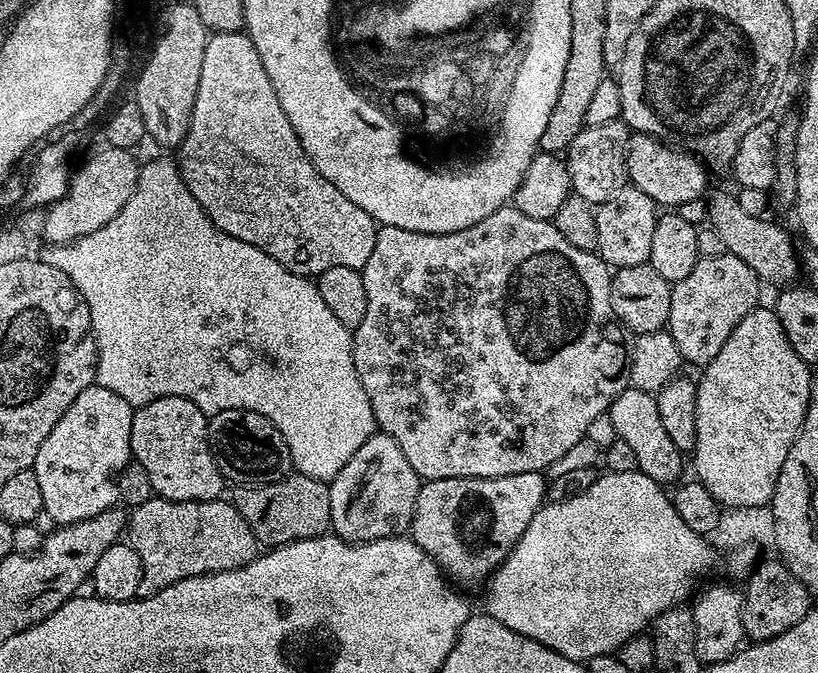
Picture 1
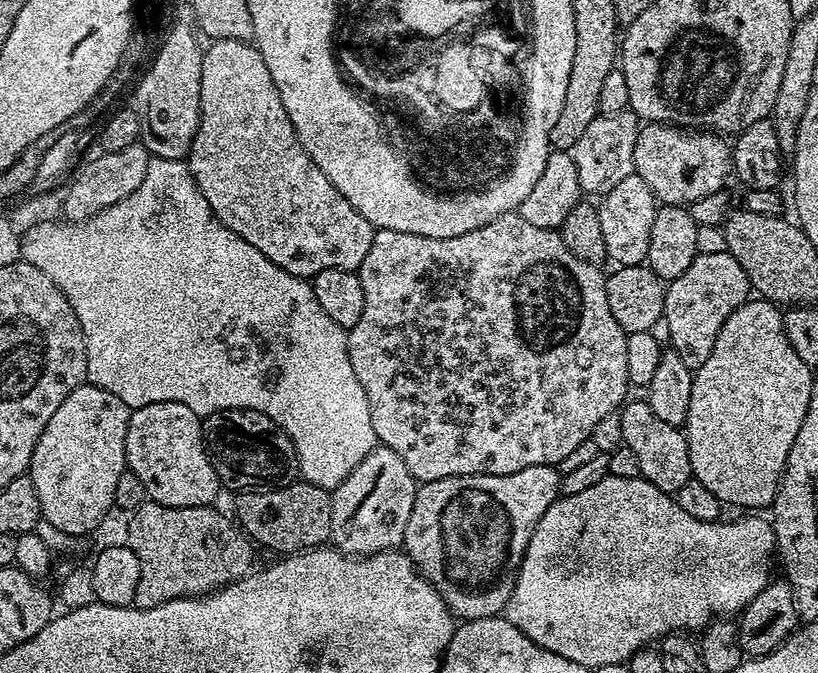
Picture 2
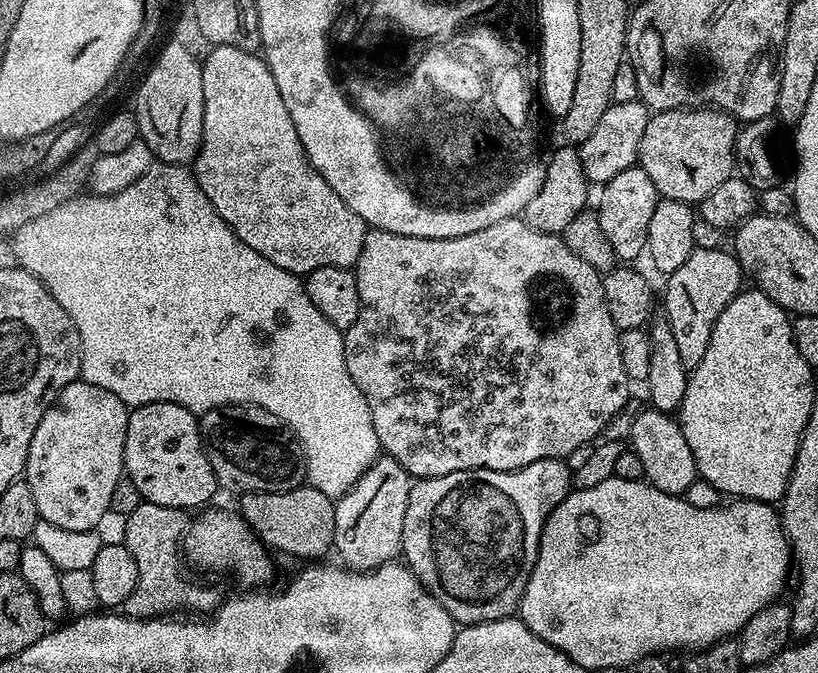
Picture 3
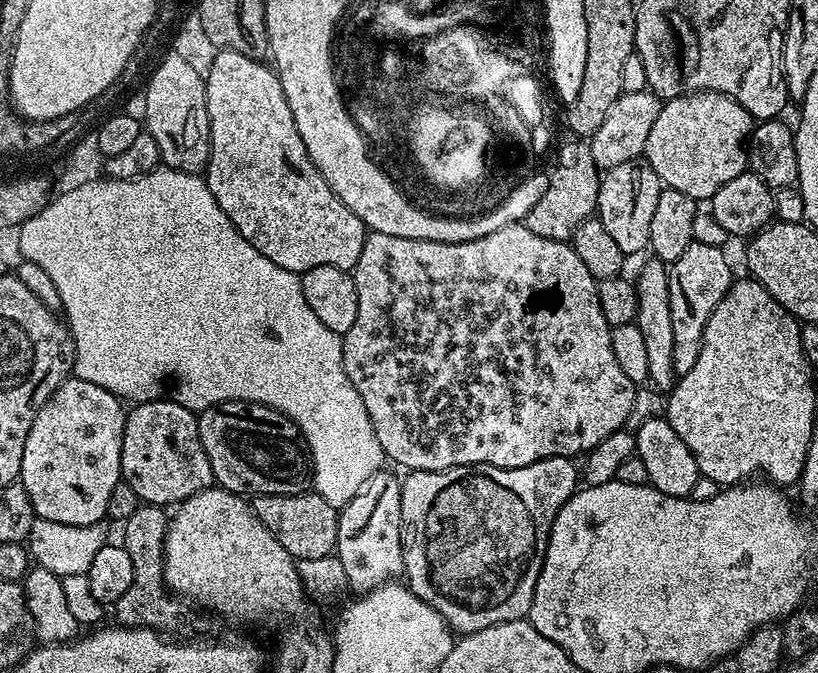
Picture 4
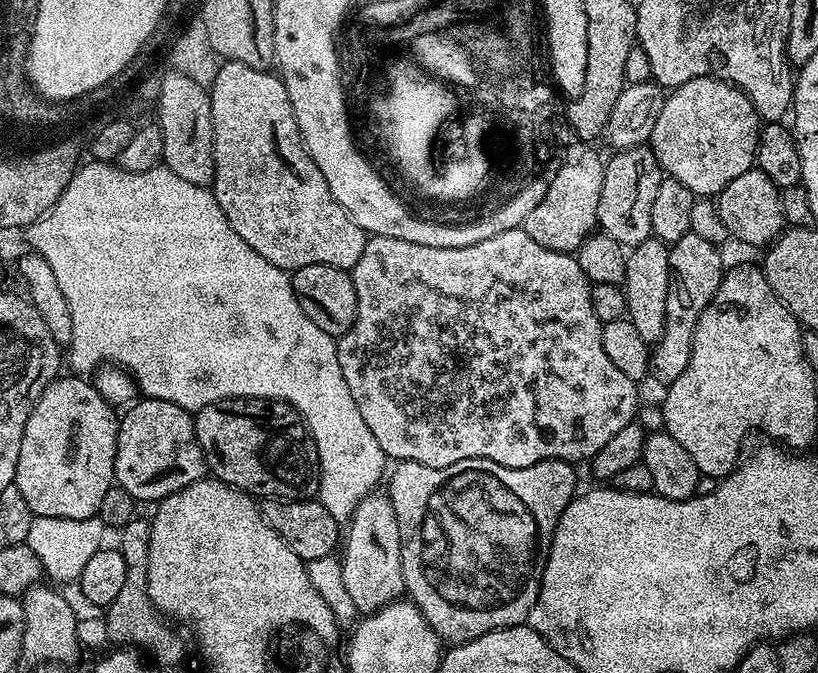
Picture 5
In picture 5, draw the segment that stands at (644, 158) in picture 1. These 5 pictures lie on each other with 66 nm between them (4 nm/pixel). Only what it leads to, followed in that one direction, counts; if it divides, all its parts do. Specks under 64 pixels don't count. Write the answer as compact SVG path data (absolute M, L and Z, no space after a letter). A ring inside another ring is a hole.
M699 76L690 82L686 82L682 86L671 89L664 97L664 105L662 106L662 114L658 114L658 122L654 122L654 130L652 131L652 138L650 147L652 153L655 154L657 162L661 169L671 179L682 182L682 186L686 186L698 198L715 198L719 196L720 191L724 189L730 182L734 182L734 178L746 174L746 170L750 170L756 163L756 143L760 141L760 129L762 121L756 112L756 108L750 102L750 98L740 88L735 88L733 84L729 84L727 80L720 80L718 77Z

